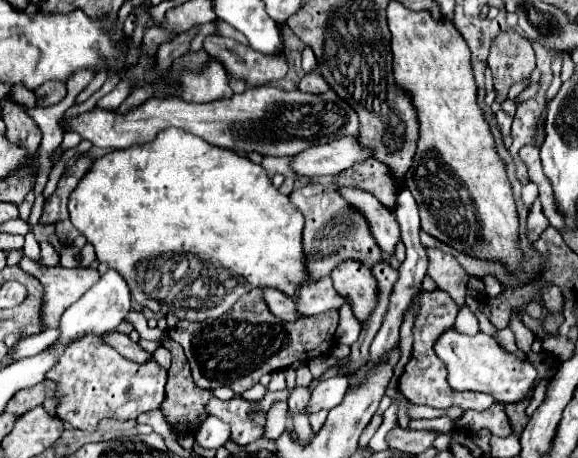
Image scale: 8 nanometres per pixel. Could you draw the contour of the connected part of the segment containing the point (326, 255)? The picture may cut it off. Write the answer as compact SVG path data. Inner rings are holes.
M308 184L304 188L296 188L290 194L290 200L306 216L304 252L312 280L328 276L344 260L358 260L366 266L374 266L376 262L384 260L376 240L372 240L372 234L368 234L368 222L364 222L364 214L360 214L360 210L352 210L352 206L340 198L338 190L324 188L322 184Z

